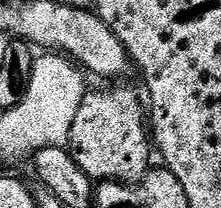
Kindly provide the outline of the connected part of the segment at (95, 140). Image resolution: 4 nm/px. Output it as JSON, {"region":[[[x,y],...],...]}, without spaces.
{"region":[[[111,85],[108,91],[88,90],[81,101],[81,109],[77,109],[77,117],[73,117],[73,129],[69,140],[71,156],[77,161],[79,168],[92,181],[108,183],[139,183],[152,170],[153,139],[149,134],[149,119],[145,114],[145,103],[131,87]]]}

